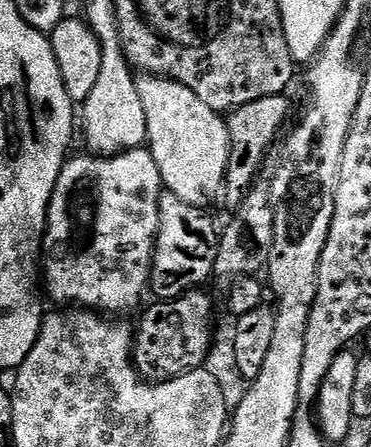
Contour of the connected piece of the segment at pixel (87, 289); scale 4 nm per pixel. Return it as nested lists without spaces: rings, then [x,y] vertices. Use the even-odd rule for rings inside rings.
[[[146,146],[135,147],[132,151],[124,151],[121,155],[110,157],[96,157],[90,153],[82,153],[76,157],[68,158],[63,164],[61,173],[57,177],[57,185],[53,189],[53,197],[49,201],[47,210],[47,232],[43,235],[41,255],[41,279],[47,282],[47,295],[55,305],[70,305],[84,309],[94,309],[106,313],[111,317],[126,316],[126,311],[140,310],[139,302],[143,294],[148,294],[151,282],[151,261],[155,257],[155,234],[159,228],[159,198],[163,196],[164,186],[161,173],[157,173],[157,161],[153,161],[150,150]]]

